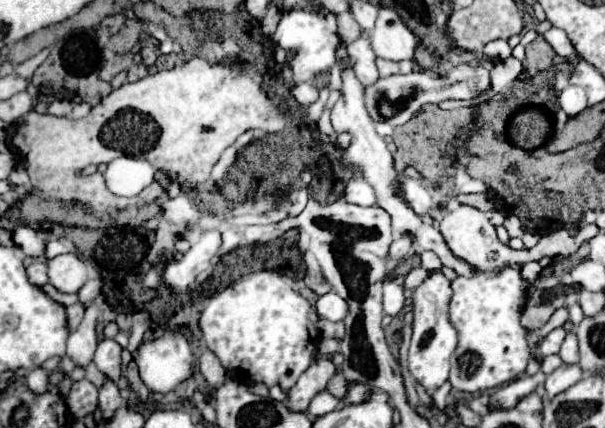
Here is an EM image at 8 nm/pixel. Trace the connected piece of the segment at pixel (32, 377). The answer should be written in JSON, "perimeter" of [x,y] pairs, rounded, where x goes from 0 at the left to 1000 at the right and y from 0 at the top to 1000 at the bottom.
{"perimeter":[[[69,857],[53,862],[53,867],[43,876],[43,886],[46,886],[46,909],[50,909],[56,923],[69,923],[69,918],[89,909],[89,900],[83,895],[83,867],[76,867],[76,862],[69,862]]]}

